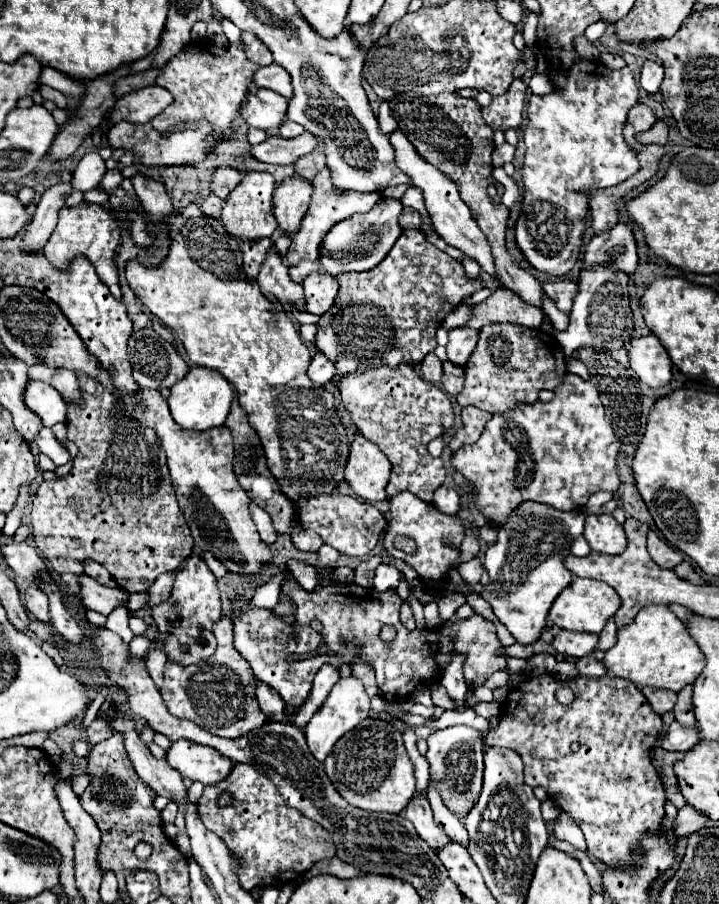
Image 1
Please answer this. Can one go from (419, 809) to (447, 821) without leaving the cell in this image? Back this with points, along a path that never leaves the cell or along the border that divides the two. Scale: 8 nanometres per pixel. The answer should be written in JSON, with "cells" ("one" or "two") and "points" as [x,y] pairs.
{"cells":"two","points":[[425,792],[433,811],[435,823],[449,836],[449,838],[451,838],[452,841]]}

